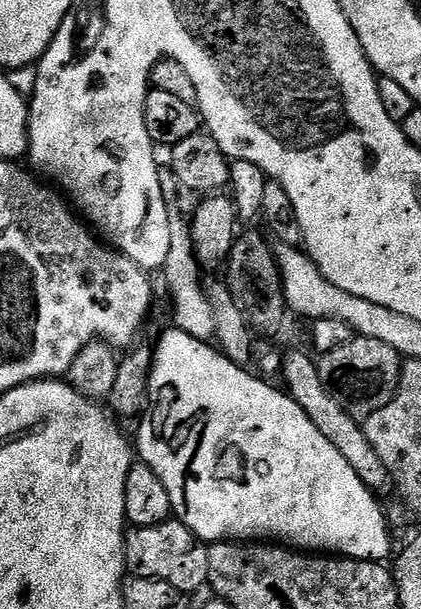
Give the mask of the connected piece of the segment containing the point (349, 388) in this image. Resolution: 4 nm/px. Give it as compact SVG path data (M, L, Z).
M354 336L342 347L320 355L317 371L339 408L352 418L364 420L379 412L397 394L403 377L403 359L383 340Z

